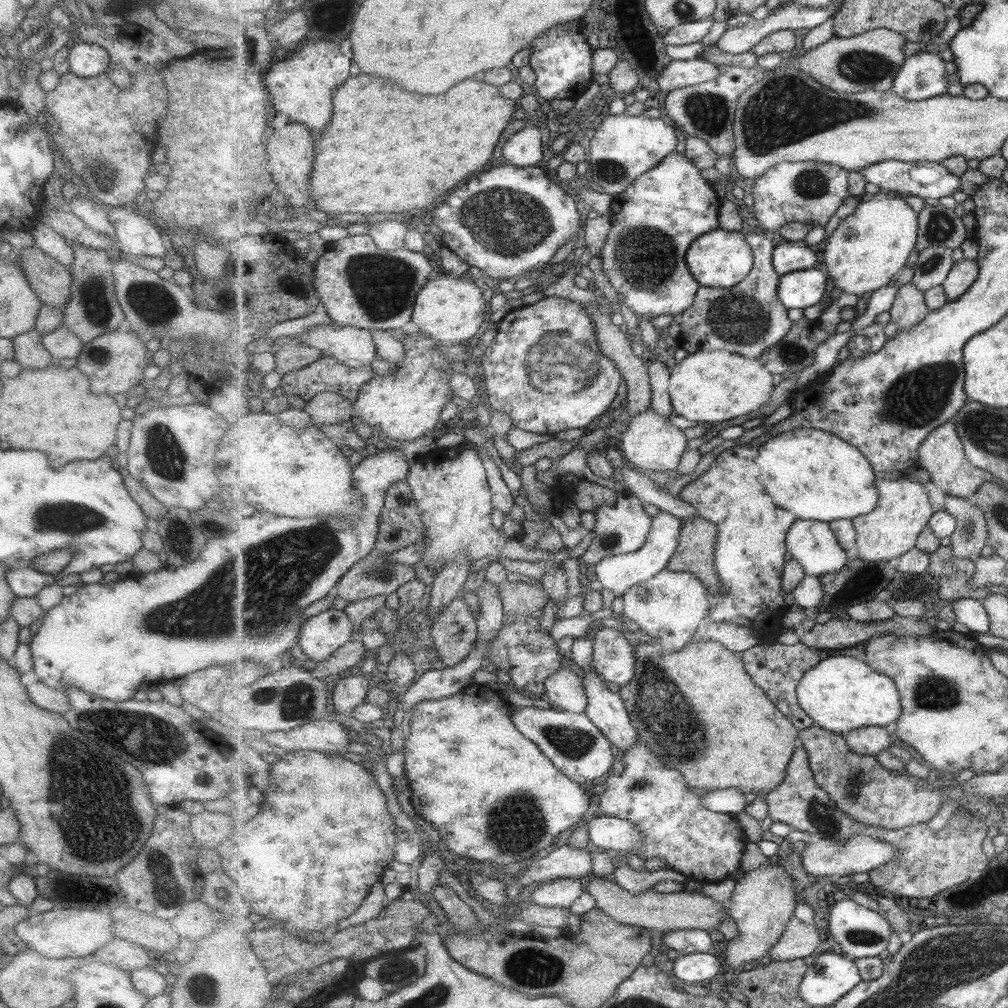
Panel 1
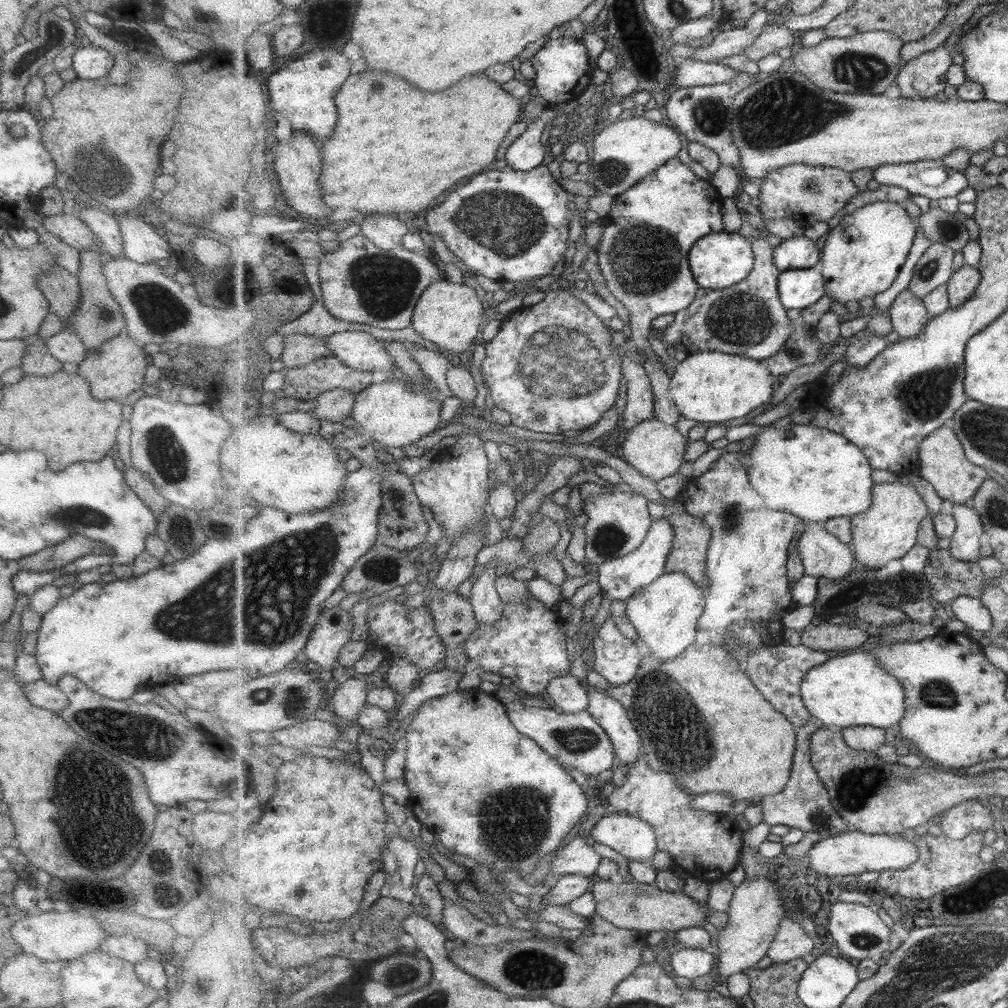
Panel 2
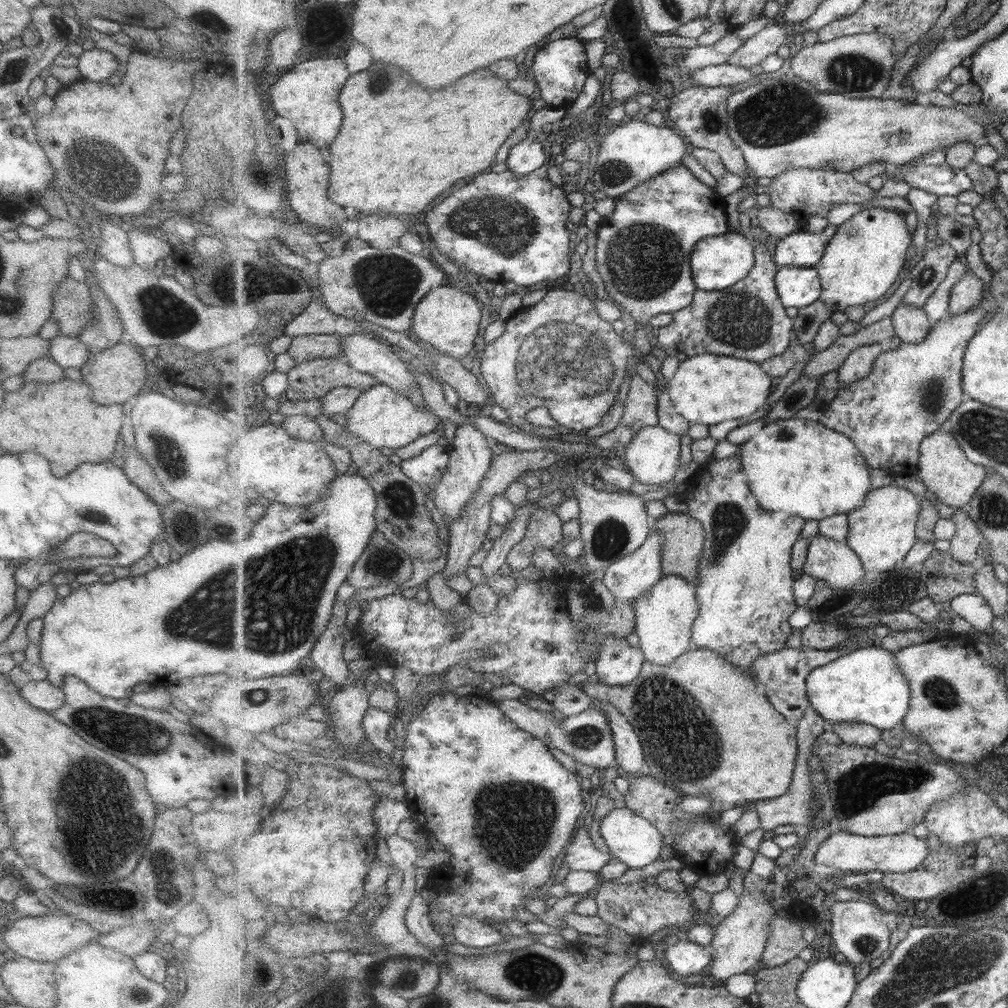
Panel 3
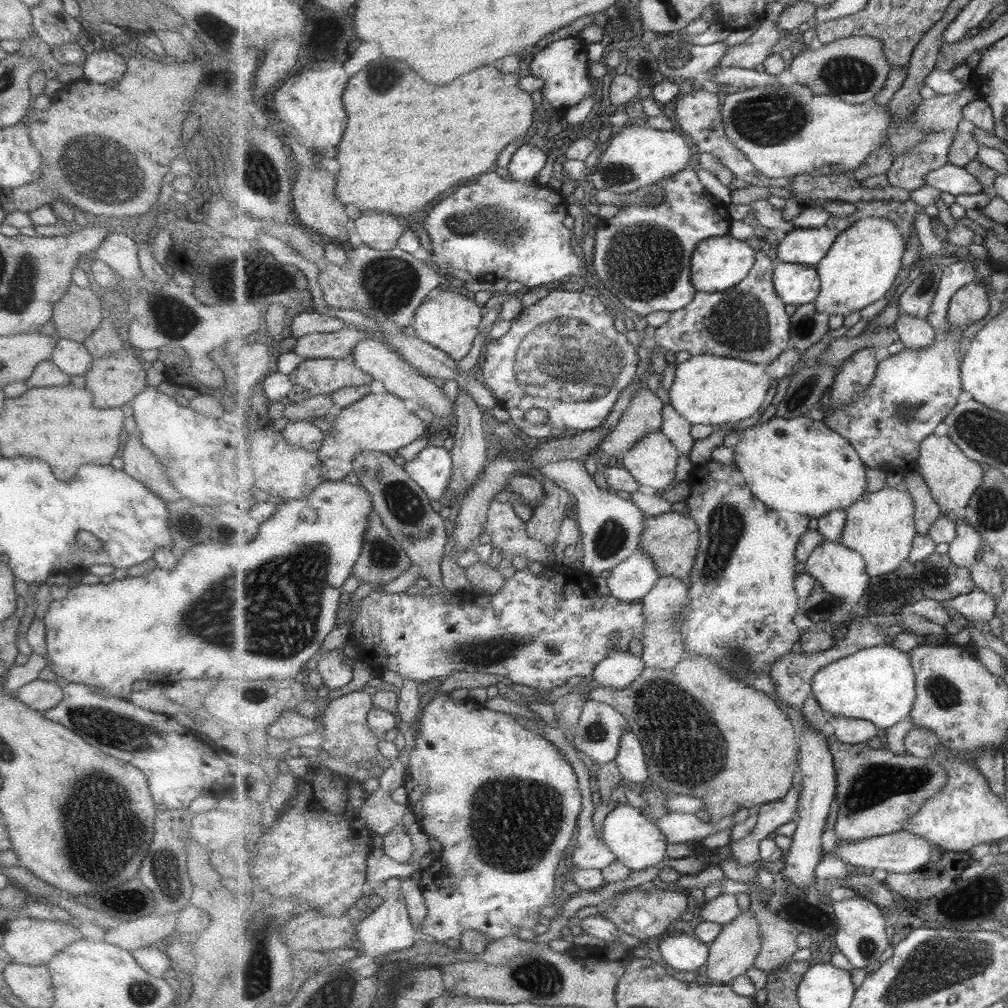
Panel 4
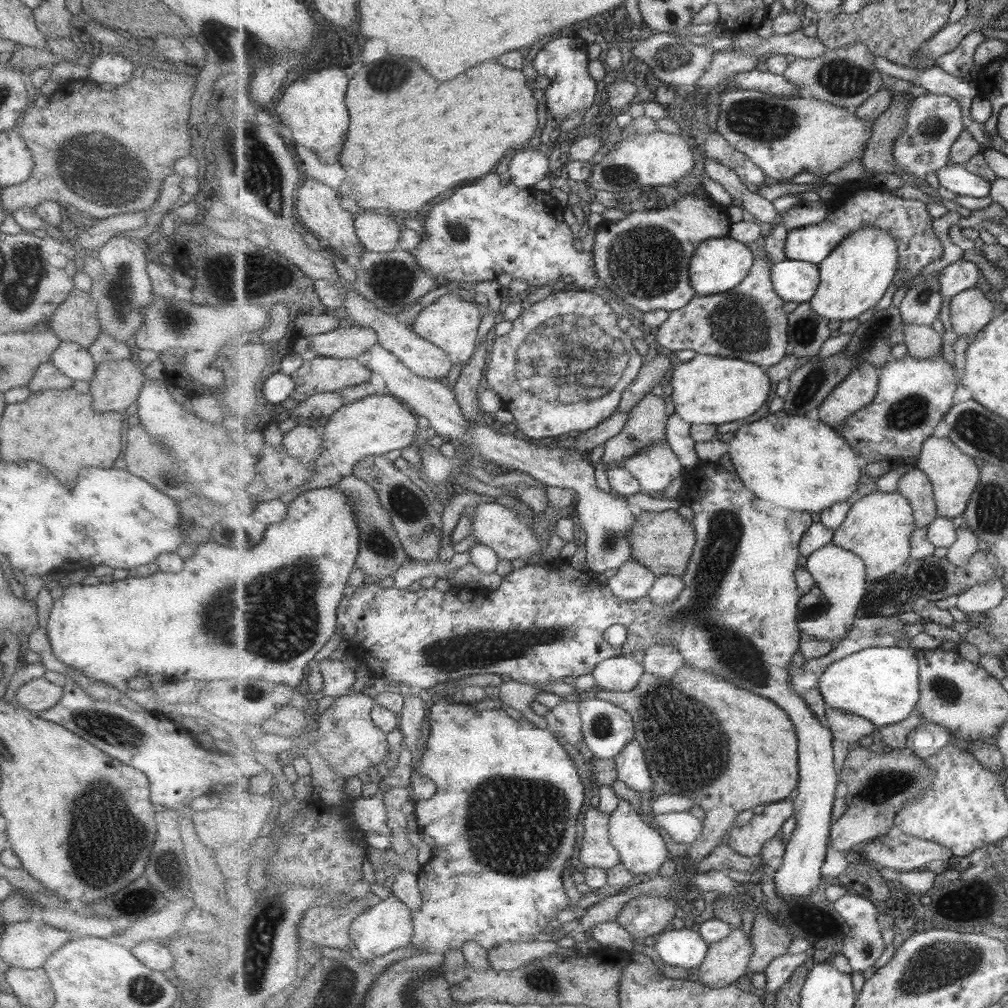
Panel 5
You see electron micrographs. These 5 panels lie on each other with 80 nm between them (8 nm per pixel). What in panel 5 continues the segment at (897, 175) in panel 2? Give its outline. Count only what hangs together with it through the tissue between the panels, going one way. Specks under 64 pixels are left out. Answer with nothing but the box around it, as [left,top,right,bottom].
[939,165,992,198]

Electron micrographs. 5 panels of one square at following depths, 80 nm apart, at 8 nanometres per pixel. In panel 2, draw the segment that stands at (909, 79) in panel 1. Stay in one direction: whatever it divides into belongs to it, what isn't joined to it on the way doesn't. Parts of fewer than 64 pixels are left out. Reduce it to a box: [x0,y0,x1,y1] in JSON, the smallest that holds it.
[896,42,962,99]

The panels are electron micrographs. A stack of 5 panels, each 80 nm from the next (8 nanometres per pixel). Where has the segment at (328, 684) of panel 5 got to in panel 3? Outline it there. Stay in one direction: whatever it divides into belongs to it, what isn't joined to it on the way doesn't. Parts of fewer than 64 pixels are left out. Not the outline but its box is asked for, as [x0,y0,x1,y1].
[309,601,350,686]

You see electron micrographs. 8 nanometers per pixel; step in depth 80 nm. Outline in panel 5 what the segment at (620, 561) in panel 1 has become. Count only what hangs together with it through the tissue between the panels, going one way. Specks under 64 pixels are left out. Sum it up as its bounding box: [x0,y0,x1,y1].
[607,558,658,600]

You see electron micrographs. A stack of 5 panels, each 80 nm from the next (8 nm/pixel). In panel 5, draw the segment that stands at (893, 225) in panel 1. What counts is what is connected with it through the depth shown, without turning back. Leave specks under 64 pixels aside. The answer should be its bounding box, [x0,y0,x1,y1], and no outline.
[810,225,899,321]

